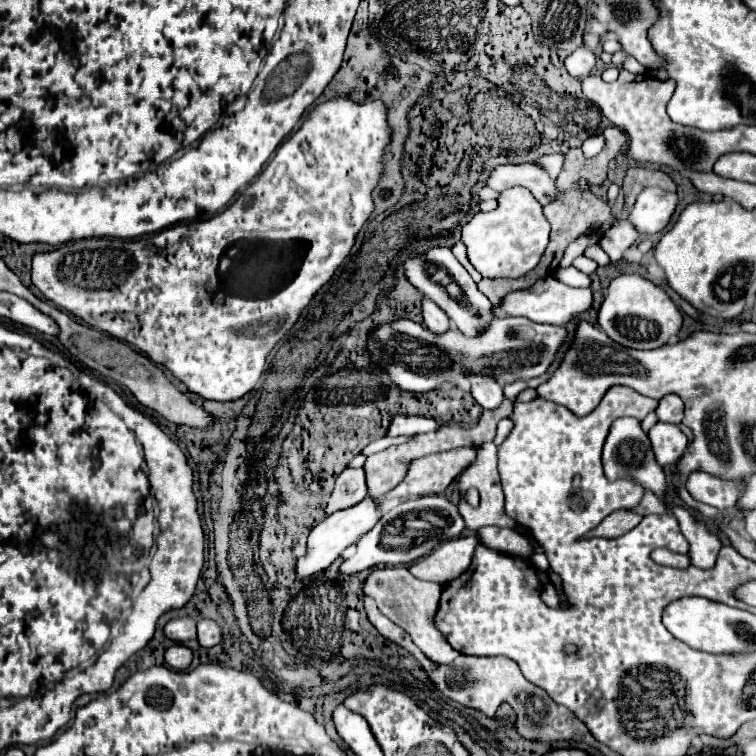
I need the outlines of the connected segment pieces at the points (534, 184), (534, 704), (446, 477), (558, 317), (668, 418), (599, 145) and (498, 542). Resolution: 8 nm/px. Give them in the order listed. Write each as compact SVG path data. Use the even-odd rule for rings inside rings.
M532 162L518 164L518 166L498 166L488 178L488 186L498 192L512 186L528 188L542 206L558 198L556 180L550 178L550 174L542 166L532 164Z
M458 656L456 662L448 666L438 666L438 690L448 698L468 706L482 710L486 716L494 716L496 708L502 702L508 702L516 710L516 728L528 740L574 740L580 742L588 734L588 744L594 746L596 740L588 732L588 728L572 714L568 708L556 704L542 688L530 684L520 668L508 658L480 658L480 656Z
M456 448L444 454L430 454L430 456L418 458L410 466L408 478L404 478L400 486L388 492L386 498L440 494L452 484L456 476L462 474L462 470L466 470L474 462L476 462L474 448Z
M544 278L540 282L536 282L536 286L528 288L528 290L520 290L520 292L512 292L508 294L508 298L504 298L504 306L496 306L496 318L502 316L526 316L534 322L542 322L542 324L568 324L572 320L578 320L582 312L586 312L592 306L592 290L586 288L572 288L566 286L554 278Z
M668 394L660 400L656 414L658 414L658 420L662 420L662 422L680 424L684 418L684 402L676 394Z
M596 134L596 136L590 136L584 144L582 144L582 150L584 150L584 156L586 158L592 158L596 154L600 154L604 148L604 136Z
M486 526L478 532L478 538L482 544L496 548L500 552L510 552L510 554L532 554L532 544L528 542L526 536L512 528L492 528Z

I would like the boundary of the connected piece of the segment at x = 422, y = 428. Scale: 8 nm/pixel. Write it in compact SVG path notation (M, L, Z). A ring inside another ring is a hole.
M398 416L392 420L392 426L388 430L388 436L400 436L400 434L422 434L422 432L434 432L440 428L440 422L432 418L421 416Z

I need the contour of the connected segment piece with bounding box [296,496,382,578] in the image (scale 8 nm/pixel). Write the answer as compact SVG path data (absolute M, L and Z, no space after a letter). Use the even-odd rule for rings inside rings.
M366 496L356 506L350 506L346 510L338 510L338 512L326 516L316 528L312 528L312 532L308 536L308 550L306 550L304 558L300 558L296 564L298 576L306 578L306 576L312 576L314 572L318 572L322 568L328 568L350 544L354 544L360 536L370 532L376 526L376 522L380 520L380 516L382 516L380 506L372 496Z

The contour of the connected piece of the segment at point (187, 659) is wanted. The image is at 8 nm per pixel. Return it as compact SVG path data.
M174 644L164 652L164 658L172 670L188 670L192 662L192 650L182 644Z

